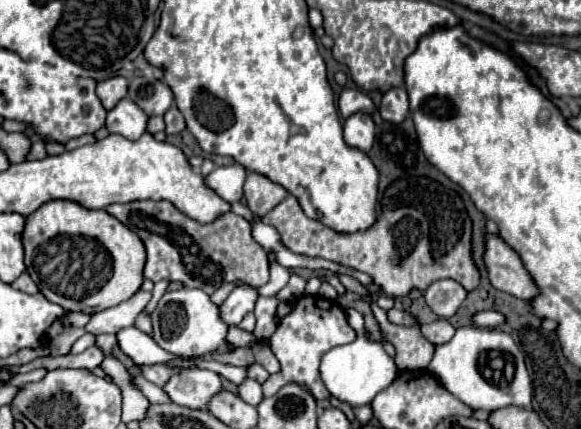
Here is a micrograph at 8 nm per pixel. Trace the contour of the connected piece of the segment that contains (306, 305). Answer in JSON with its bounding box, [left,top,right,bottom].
[262,295,356,401]

